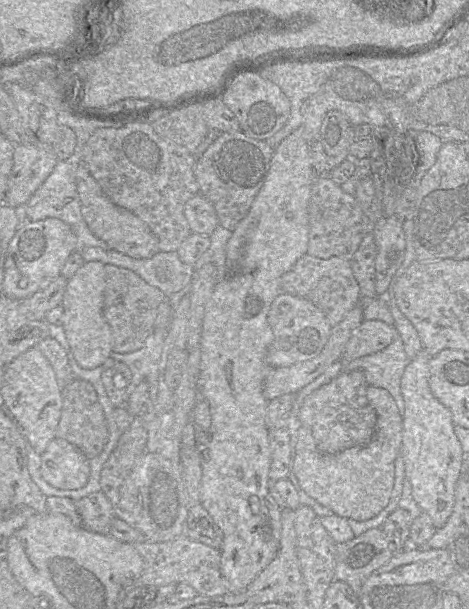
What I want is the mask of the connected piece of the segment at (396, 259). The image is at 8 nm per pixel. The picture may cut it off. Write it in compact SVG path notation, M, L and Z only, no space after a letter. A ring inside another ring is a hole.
M381 217L373 228L377 247L375 258L375 289L384 298L391 280L400 268L406 247L405 234L396 217Z

